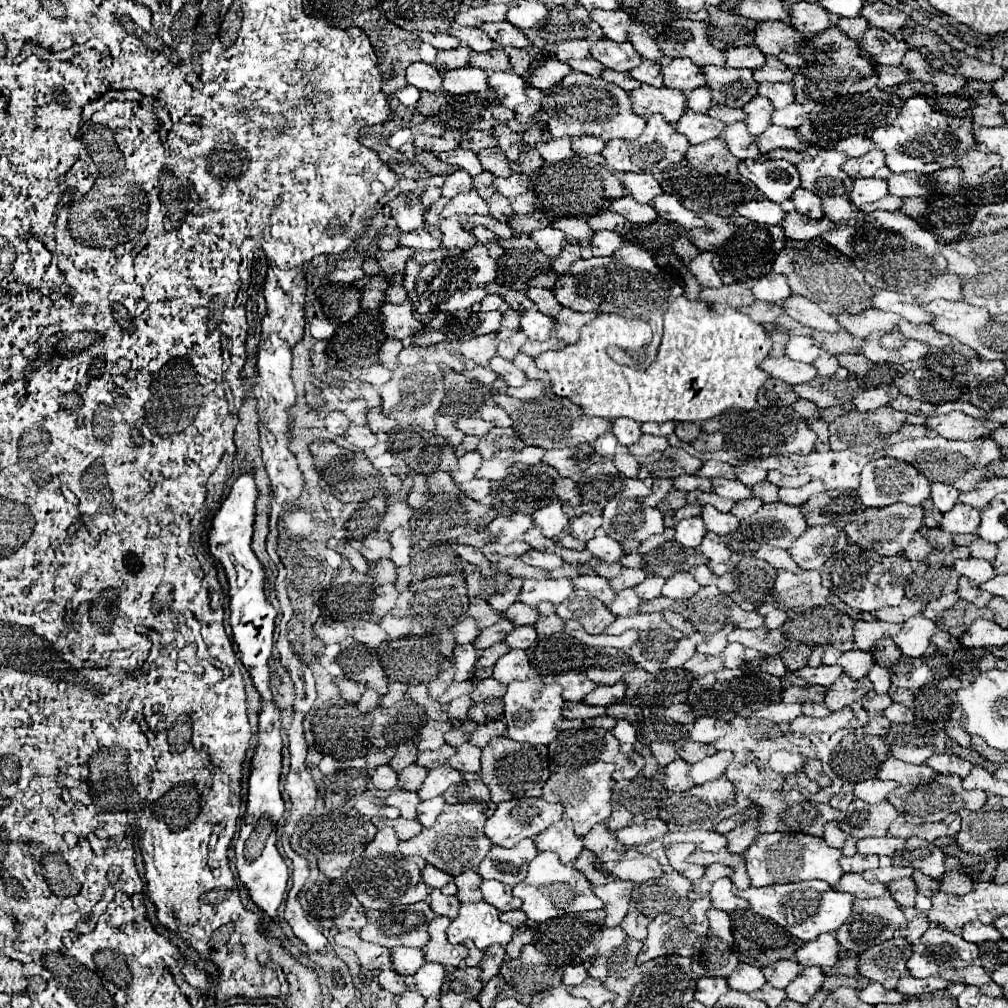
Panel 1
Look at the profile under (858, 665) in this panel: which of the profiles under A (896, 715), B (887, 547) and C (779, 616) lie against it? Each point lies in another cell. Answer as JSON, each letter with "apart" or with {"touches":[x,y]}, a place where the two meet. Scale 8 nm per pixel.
{"A":"apart","B":"apart","C":"apart"}

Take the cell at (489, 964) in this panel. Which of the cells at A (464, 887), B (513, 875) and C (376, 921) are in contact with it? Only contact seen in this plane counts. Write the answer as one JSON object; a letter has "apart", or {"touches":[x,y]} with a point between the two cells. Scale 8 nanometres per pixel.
{"A":"apart","B":"apart","C":"apart"}

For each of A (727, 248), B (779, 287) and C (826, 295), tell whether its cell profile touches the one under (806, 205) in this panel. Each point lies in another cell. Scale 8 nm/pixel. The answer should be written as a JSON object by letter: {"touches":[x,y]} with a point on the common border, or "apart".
{"A":"apart","B":"apart","C":"apart"}

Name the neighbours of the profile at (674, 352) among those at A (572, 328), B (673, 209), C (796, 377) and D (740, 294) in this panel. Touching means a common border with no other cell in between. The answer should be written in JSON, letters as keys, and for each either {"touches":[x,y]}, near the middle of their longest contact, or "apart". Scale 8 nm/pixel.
{"A":{"touches":[581,330]},"B":"apart","C":{"touches":[763,369]},"D":{"touches":[717,302]}}

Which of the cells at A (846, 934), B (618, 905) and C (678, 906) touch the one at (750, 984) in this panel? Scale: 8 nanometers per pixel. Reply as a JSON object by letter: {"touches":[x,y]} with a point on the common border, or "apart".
{"A":"apart","B":"apart","C":"apart"}

